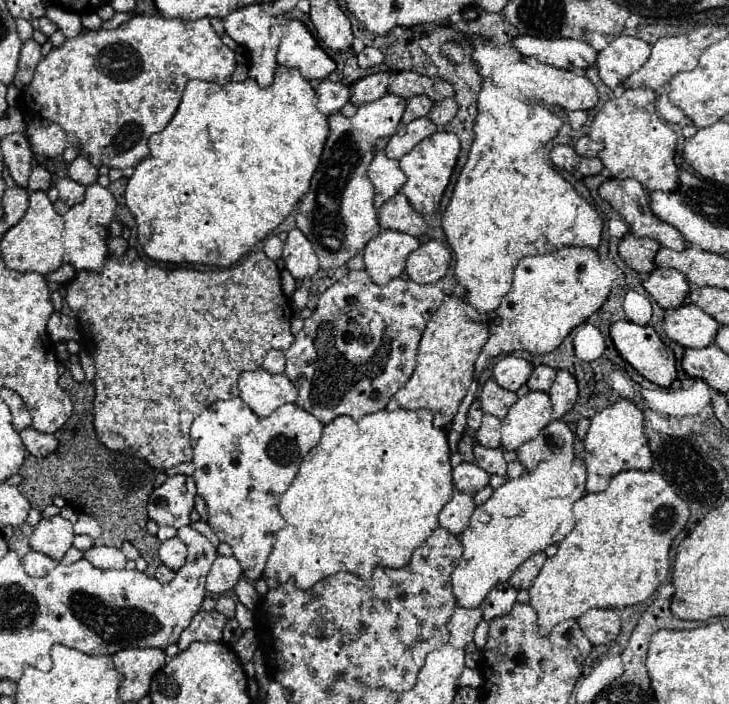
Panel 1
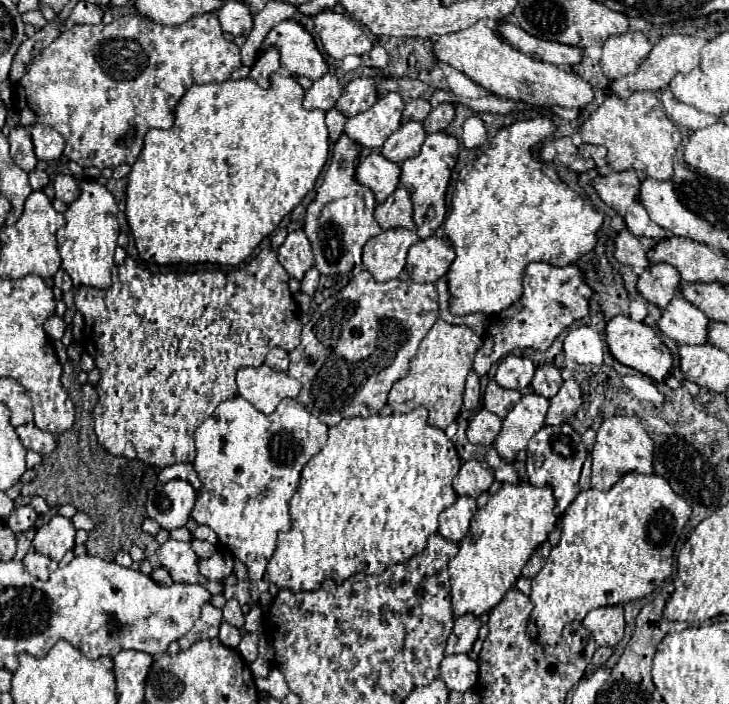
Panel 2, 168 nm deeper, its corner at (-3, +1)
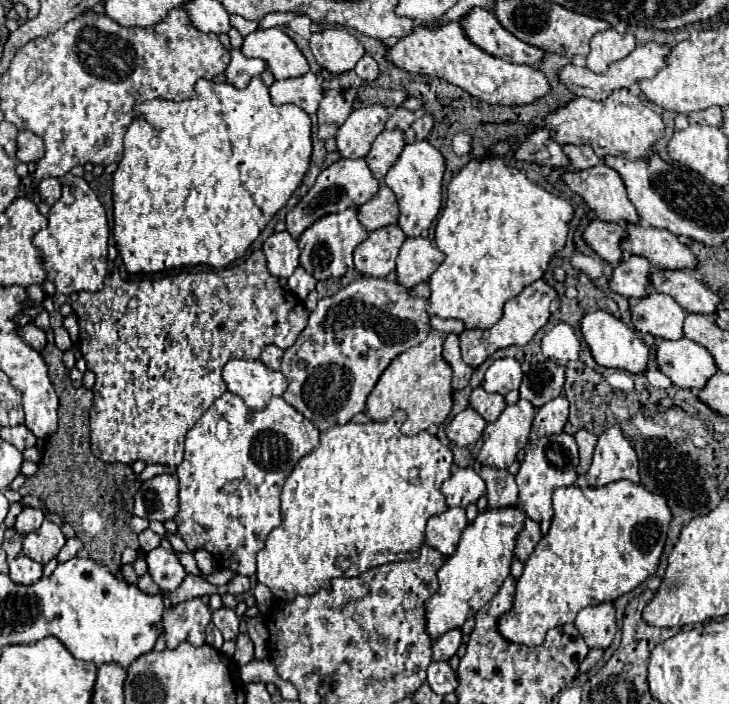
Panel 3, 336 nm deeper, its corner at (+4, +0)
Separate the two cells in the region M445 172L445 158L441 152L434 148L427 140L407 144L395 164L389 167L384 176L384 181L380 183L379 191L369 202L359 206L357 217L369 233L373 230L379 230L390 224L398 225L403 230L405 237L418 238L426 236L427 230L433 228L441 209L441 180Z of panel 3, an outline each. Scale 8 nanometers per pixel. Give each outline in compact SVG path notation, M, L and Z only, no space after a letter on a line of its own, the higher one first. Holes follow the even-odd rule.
M427 140L407 144L395 164L389 167L383 182L395 194L399 208L398 226L403 230L405 237L424 237L427 230L433 228L440 215L443 172L445 172L445 158Z
M381 182L377 194L359 206L357 217L369 233L390 224L398 225L399 208L393 190Z

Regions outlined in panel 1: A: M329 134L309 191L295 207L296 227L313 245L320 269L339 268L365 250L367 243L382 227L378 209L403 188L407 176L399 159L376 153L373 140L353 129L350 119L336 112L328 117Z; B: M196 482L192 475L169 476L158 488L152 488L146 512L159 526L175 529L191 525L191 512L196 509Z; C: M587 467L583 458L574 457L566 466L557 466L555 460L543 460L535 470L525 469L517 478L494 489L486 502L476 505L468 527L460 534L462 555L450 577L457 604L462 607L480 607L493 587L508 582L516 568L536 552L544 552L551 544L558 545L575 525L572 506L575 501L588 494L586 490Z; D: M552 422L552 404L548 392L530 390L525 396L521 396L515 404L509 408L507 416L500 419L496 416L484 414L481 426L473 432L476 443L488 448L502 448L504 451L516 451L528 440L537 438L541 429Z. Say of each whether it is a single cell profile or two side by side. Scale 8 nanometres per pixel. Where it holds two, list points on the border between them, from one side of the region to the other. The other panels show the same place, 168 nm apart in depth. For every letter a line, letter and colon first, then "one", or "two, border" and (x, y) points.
A: two, border (376, 153), (369, 164), (367, 175), (375, 193), (373, 205), (377, 209)
B: one
C: one
D: two, border (502, 419), (499, 427), (501, 435), (500, 446)

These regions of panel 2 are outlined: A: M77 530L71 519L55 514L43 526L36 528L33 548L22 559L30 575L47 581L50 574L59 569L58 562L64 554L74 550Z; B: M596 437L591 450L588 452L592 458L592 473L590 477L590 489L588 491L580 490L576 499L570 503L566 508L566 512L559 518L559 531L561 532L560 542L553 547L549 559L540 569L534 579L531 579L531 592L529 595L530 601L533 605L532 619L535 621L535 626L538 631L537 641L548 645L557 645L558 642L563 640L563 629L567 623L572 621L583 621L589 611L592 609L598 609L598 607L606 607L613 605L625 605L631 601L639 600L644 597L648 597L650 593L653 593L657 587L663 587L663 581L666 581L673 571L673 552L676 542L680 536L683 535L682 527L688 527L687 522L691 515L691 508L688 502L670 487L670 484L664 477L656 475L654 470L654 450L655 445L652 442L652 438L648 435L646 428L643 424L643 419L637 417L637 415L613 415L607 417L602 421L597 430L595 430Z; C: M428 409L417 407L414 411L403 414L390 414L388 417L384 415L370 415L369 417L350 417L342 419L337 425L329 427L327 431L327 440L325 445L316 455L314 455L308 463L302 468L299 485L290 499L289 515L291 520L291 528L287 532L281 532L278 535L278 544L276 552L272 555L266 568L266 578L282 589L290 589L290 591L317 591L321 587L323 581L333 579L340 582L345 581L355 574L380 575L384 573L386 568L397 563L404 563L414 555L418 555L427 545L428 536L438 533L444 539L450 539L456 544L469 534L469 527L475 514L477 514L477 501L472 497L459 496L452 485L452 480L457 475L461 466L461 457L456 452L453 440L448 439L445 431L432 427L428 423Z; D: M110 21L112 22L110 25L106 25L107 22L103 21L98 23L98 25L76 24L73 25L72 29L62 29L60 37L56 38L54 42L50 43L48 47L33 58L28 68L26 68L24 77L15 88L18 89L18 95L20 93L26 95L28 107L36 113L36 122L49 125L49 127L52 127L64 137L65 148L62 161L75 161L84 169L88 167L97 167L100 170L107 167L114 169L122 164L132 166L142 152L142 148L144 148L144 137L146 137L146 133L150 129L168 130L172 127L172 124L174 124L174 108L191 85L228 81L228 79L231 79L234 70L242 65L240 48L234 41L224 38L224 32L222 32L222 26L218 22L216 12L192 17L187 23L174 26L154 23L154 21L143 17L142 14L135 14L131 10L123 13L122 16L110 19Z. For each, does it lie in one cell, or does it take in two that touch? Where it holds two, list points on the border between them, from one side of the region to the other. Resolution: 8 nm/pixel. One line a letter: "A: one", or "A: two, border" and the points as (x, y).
A: two, border (32, 548), (45, 554), (57, 562)
B: two, border (654, 473), (626, 472), (607, 490), (590, 488)
C: two, border (458, 495), (438, 516), (437, 531)
D: one

